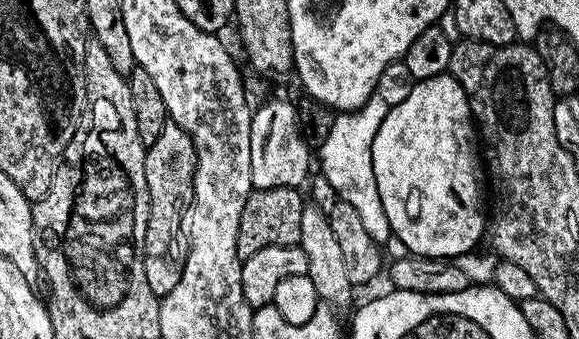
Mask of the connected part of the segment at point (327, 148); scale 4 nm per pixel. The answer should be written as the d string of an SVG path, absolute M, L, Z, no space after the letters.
M376 94L371 95L358 110L337 114L334 129L330 129L330 137L326 137L326 141L318 148L319 170L329 179L330 185L334 187L340 199L354 205L354 209L358 209L358 217L362 217L362 225L365 227L366 233L370 233L370 237L374 237L374 241L381 245L387 244L387 239L391 240L393 234L390 229L390 221L386 221L386 209L382 209L382 197L378 197L378 185L374 181L372 146L378 129L382 129L382 121L386 121L387 112L386 101L382 101L382 97L378 97Z

